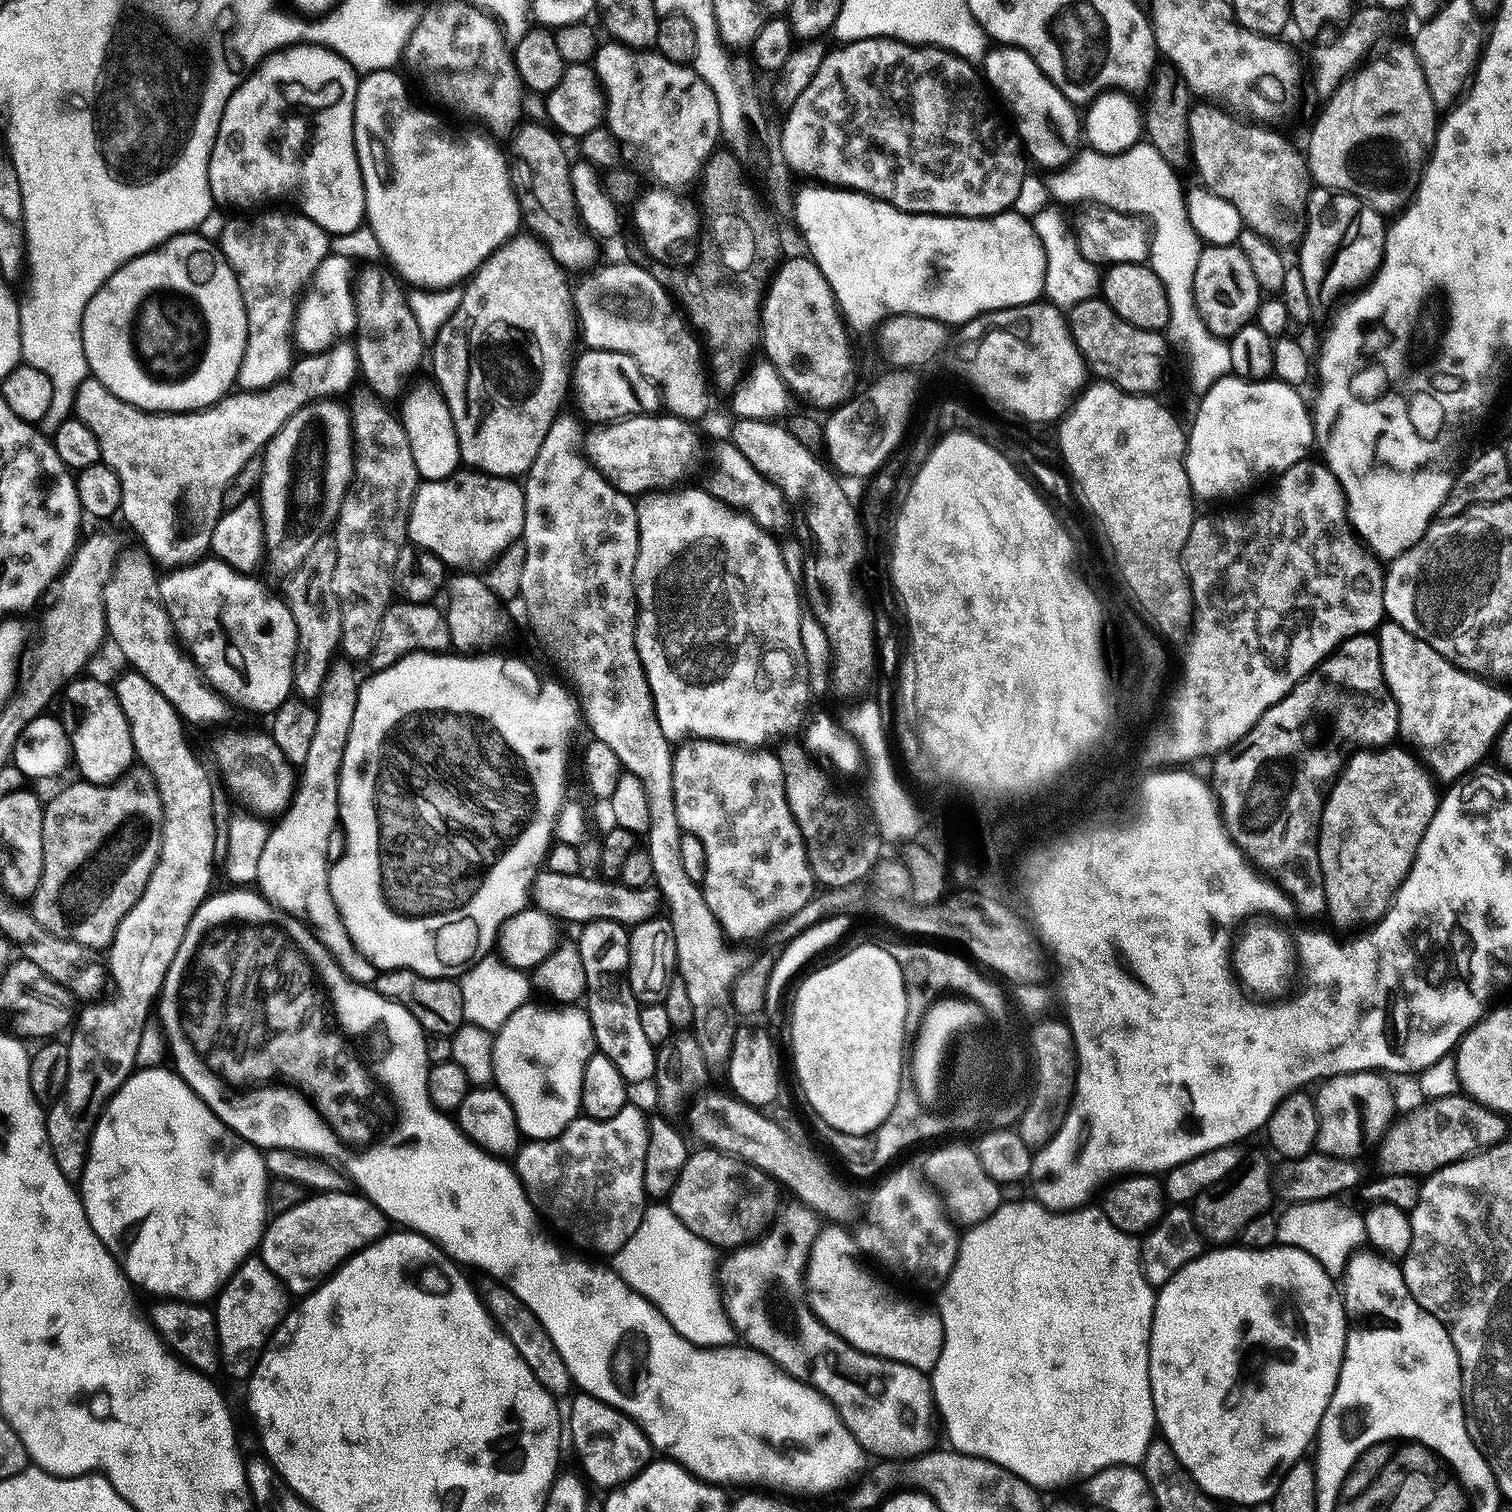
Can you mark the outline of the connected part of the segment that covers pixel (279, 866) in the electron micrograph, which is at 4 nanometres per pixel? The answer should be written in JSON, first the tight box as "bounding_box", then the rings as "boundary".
{"bounding_box":[255,663,378,985],"boundary":[[[333,663],[332,669],[328,672],[328,678],[324,683],[324,690],[318,697],[320,710],[315,711],[316,729],[314,738],[310,738],[310,750],[306,753],[306,762],[299,765],[299,782],[295,785],[294,795],[287,808],[284,809],[280,820],[275,825],[271,825],[268,837],[264,843],[262,854],[258,858],[258,874],[255,883],[258,891],[264,899],[281,908],[290,916],[295,916],[298,920],[303,920],[311,928],[312,933],[326,946],[326,950],[334,958],[334,962],[356,984],[375,985],[378,969],[354,946],[354,938],[350,938],[350,930],[346,930],[346,922],[342,922],[342,914],[338,914],[338,906],[334,906],[334,898],[330,894],[328,885],[328,870],[330,859],[328,860],[328,839],[332,836],[332,831],[337,831],[338,817],[340,814],[340,767],[342,758],[346,750],[346,742],[350,734],[350,722],[354,722],[354,706],[358,698],[360,684],[356,680],[356,672],[351,663]]]}

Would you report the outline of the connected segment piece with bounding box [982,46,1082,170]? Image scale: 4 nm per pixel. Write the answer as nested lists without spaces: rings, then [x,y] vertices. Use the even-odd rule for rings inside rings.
[[[993,47],[985,55],[982,67],[987,87],[993,93],[996,91],[1004,99],[1005,106],[1012,111],[1012,116],[1016,119],[1015,135],[1020,137],[1020,143],[1031,163],[1033,160],[1044,168],[1052,168],[1048,170],[1060,170],[1071,165],[1074,151],[1068,144],[1081,143],[1082,120],[1074,105],[1056,89],[1054,82],[1042,74],[1040,67],[1021,48]]]

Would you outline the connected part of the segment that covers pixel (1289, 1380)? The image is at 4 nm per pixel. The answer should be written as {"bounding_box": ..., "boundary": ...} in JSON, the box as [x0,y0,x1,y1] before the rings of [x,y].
{"bounding_box":[1149,1246,1350,1504],"boundary":[[[1216,1246],[1213,1252],[1193,1255],[1165,1284],[1159,1285],[1149,1344],[1152,1397],[1156,1407],[1156,1423],[1163,1439],[1167,1440],[1178,1462],[1203,1492],[1220,1502],[1229,1500],[1232,1504],[1260,1504],[1263,1500],[1271,1501],[1275,1497],[1281,1477],[1302,1459],[1307,1453],[1304,1451],[1308,1447],[1311,1449],[1317,1439],[1320,1423],[1340,1377],[1350,1321],[1344,1310],[1342,1292],[1337,1281],[1310,1254],[1300,1248],[1287,1246],[1232,1247],[1236,1246]]]}

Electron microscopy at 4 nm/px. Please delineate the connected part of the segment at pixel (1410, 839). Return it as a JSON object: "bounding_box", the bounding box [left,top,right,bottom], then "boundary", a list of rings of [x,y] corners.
{"bounding_box":[1318,746,1442,925],"boundary":[[[1380,746],[1375,750],[1353,751],[1326,792],[1318,841],[1320,871],[1327,915],[1332,915],[1340,924],[1367,925],[1388,913],[1396,891],[1404,885],[1416,861],[1420,844],[1442,801],[1441,793],[1436,793],[1436,784],[1432,781],[1433,773],[1420,765],[1421,757],[1407,747],[1396,747]]]}

